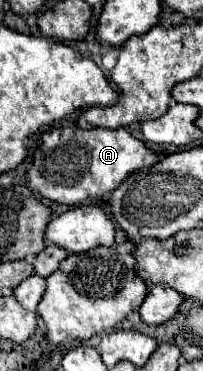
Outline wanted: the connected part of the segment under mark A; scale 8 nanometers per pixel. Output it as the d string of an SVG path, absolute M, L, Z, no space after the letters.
M60 127L60 129L50 129L44 131L38 143L38 149L34 151L32 165L26 171L26 181L28 187L56 203L64 205L78 205L88 197L102 197L110 191L114 191L124 177L128 177L132 171L142 169L142 167L152 167L156 165L158 155L150 151L140 139L132 137L126 129L80 129L80 127Z

